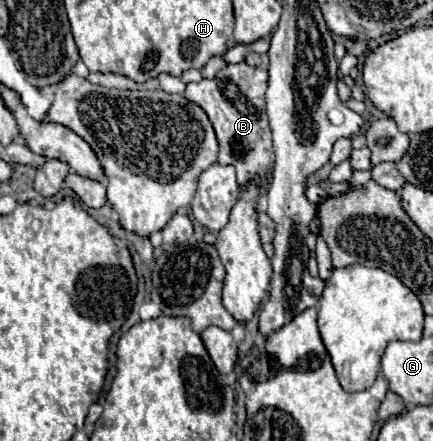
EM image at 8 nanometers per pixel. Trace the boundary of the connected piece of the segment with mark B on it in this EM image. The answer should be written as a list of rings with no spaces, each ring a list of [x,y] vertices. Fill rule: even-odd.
[[[238,63],[238,65],[226,65],[224,69],[220,69],[214,79],[202,79],[198,83],[186,85],[184,97],[188,101],[198,103],[214,125],[214,131],[220,143],[218,163],[234,165],[240,185],[244,185],[244,179],[252,179],[256,171],[268,171],[268,179],[264,187],[270,183],[270,177],[272,177],[270,173],[272,171],[272,143],[270,143],[268,115],[264,107],[266,83],[268,83],[266,69]]]

